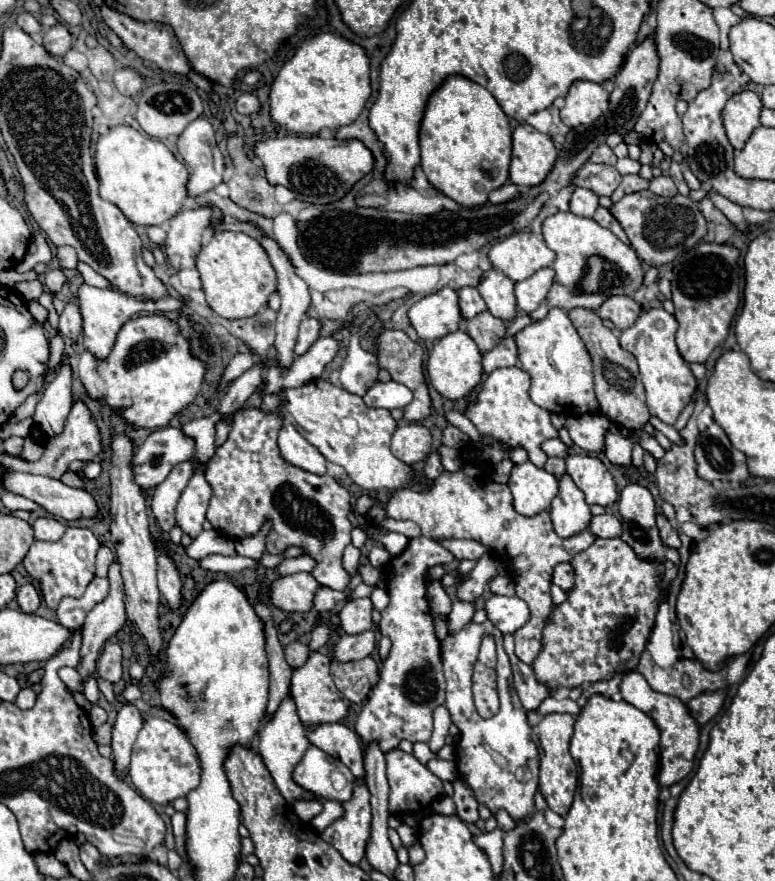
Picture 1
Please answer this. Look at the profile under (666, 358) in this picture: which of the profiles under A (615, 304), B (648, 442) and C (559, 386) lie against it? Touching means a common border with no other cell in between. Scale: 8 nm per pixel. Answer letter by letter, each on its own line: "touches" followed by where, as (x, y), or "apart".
A: touches (634, 323)
B: apart
C: apart

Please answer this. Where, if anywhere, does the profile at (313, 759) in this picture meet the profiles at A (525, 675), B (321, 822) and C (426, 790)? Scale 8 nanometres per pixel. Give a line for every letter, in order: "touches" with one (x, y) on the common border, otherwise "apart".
A: apart
B: touches (332, 800)
C: apart

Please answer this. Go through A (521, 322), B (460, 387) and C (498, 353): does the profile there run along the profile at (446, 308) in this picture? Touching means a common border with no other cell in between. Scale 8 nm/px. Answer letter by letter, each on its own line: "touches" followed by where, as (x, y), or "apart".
A: apart
B: touches (446, 334)
C: apart

